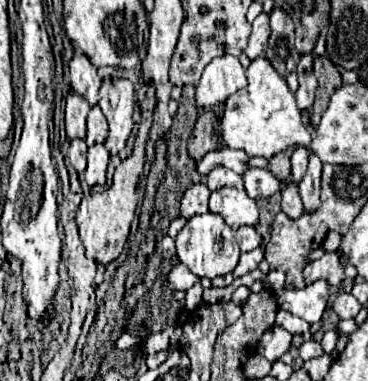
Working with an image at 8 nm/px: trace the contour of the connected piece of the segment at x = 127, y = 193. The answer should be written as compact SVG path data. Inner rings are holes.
M147 82L143 86L141 94L139 94L141 126L139 126L139 134L137 134L137 142L135 142L133 154L117 166L111 188L101 192L101 194L93 194L93 196L85 198L85 202L81 204L81 210L79 210L77 218L75 218L81 242L85 246L85 256L95 260L97 264L107 266L109 262L117 260L117 256L125 248L125 242L127 242L127 236L129 236L129 226L131 226L131 220L133 220L135 208L137 208L137 184L139 184L139 178L141 178L143 166L145 166L145 142L147 142L149 128L151 128L151 122L153 122L155 102L157 102L155 88L153 88L151 82Z

